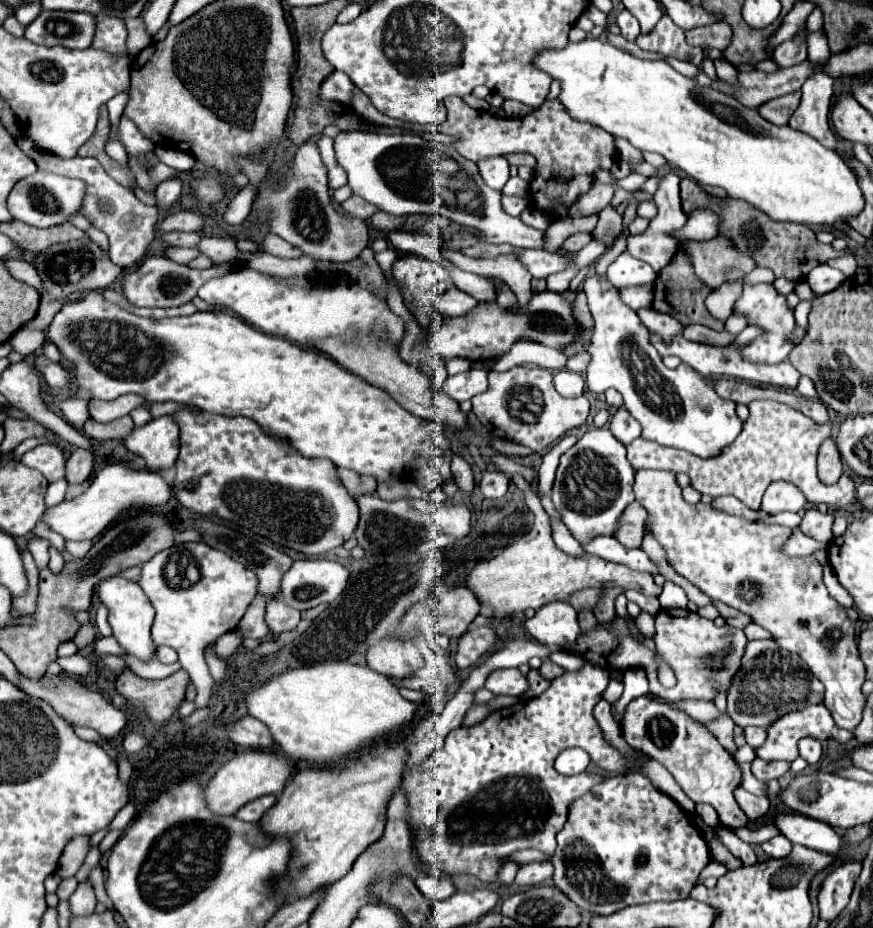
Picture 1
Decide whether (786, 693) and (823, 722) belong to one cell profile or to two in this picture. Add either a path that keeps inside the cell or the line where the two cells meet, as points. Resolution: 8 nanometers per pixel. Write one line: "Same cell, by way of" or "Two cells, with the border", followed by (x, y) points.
Two cells, with the border (767, 729), (774, 720), (777, 720), (784, 714), (802, 709), (802, 706), (805, 705), (823, 703)

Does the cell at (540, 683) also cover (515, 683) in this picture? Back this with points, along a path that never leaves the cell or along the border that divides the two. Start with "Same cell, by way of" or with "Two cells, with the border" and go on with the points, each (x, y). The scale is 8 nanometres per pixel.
Two cells, with the border (525, 676), (527, 680), (527, 690), (525, 693), (525, 699)

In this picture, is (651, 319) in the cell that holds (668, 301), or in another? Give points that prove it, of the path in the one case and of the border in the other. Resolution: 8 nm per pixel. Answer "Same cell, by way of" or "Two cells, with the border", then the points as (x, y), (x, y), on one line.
Two cells, with the border (651, 307), (654, 307), (659, 313), (670, 314), (671, 317), (677, 318), (685, 327)

